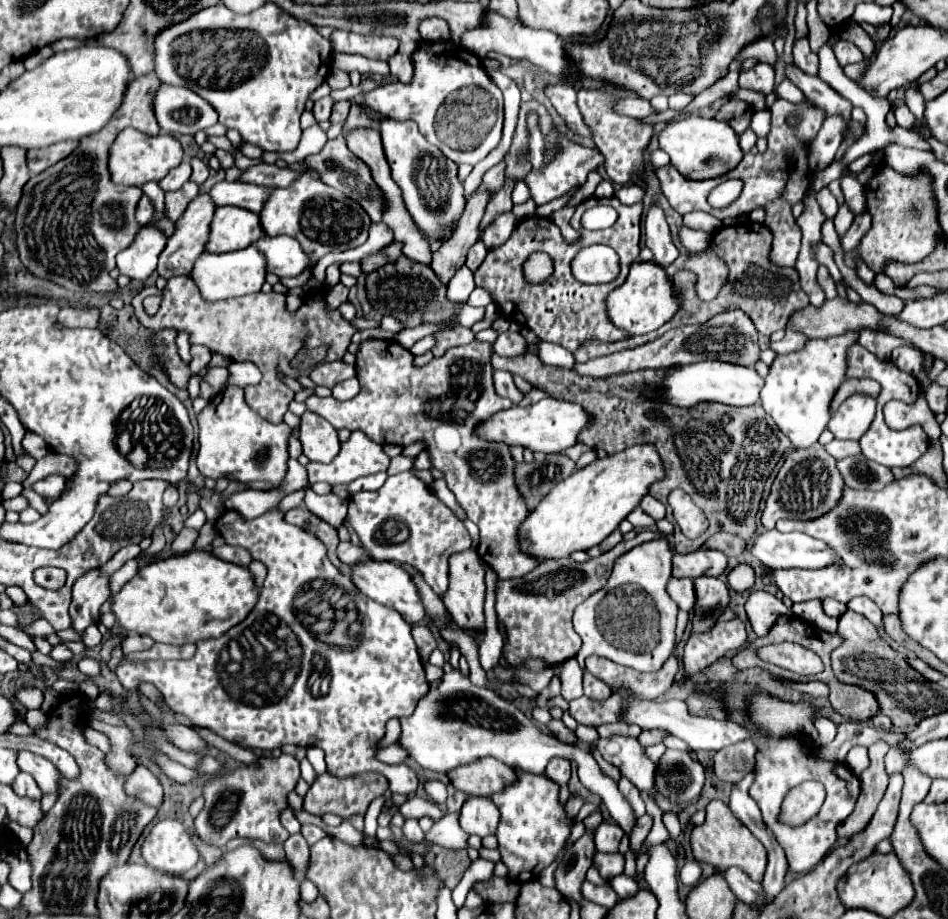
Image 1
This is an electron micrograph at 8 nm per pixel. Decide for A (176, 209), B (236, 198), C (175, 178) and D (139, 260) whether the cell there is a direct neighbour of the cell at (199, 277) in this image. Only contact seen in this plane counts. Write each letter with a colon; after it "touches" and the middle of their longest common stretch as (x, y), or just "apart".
A: apart
B: apart
C: apart
D: apart

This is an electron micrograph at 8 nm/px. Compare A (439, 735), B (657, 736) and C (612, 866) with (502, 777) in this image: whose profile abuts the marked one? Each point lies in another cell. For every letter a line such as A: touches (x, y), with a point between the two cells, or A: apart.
A: touches (482, 757)
B: apart
C: apart

